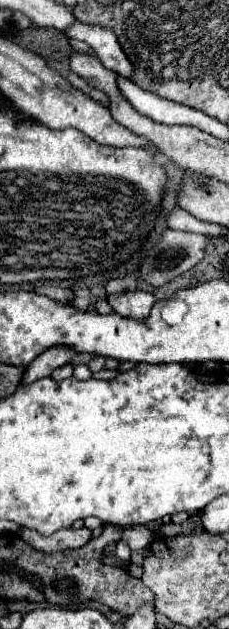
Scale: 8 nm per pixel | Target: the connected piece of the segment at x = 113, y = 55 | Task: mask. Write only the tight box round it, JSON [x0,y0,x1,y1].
[65,19,131,77]

